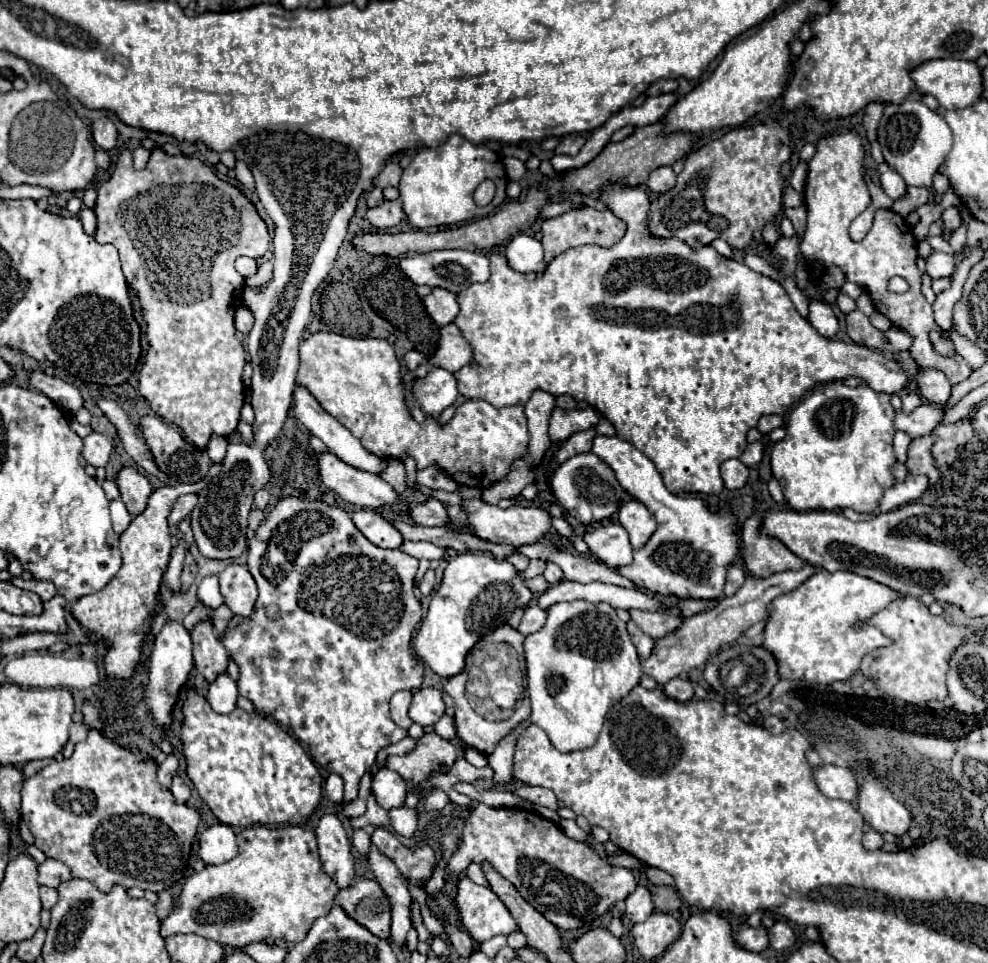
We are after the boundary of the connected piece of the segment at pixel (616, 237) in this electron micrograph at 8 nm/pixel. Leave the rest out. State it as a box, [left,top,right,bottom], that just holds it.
[542,207,626,263]

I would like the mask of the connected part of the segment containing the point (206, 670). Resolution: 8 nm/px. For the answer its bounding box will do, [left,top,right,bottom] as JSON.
[190,621,228,683]

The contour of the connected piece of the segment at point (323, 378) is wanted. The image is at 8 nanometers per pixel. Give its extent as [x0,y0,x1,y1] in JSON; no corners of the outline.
[298,333,528,489]

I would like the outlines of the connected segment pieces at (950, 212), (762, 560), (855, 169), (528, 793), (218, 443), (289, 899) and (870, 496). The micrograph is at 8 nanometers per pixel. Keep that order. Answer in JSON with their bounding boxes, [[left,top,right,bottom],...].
[[942,207,960,239],[742,515,804,577],[800,131,972,385],[514,785,558,811],[208,435,228,463],[160,825,338,947],[772,381,896,513]]

